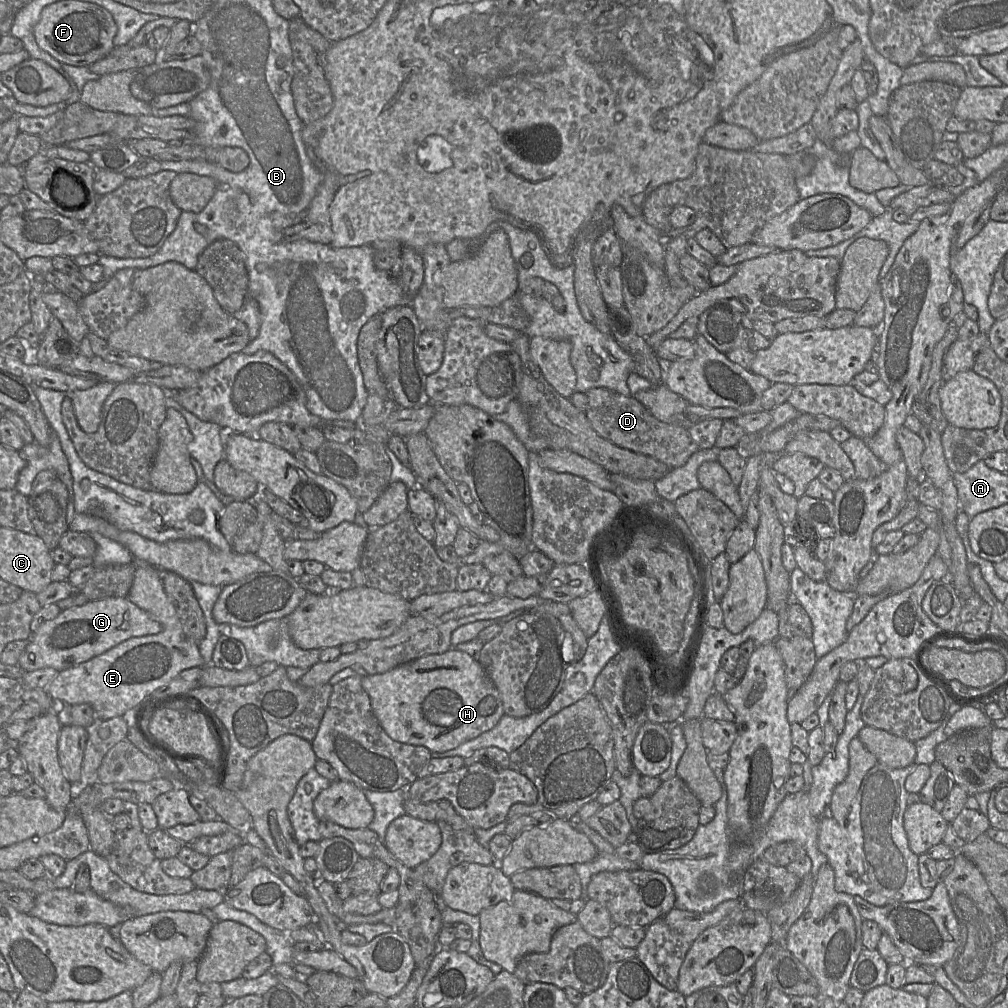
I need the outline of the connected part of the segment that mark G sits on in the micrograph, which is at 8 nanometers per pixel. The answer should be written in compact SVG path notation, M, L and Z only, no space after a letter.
M127 597L89 600L84 605L62 610L56 618L32 633L18 665L24 672L42 668L60 672L86 662L129 638L158 634L162 629L161 623Z

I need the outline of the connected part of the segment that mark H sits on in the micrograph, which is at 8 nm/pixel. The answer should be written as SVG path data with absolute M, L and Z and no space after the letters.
M451 647L441 654L426 655L385 673L367 675L361 680L378 723L394 741L424 746L431 752L445 752L472 740L497 725L505 714L500 693L482 665L472 656Z

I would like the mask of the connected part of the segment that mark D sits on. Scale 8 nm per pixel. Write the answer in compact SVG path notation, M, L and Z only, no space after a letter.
M592 388L584 393L588 398L585 415L593 430L618 447L652 457L671 469L683 466L699 446L682 425L656 419L639 401L607 388Z

